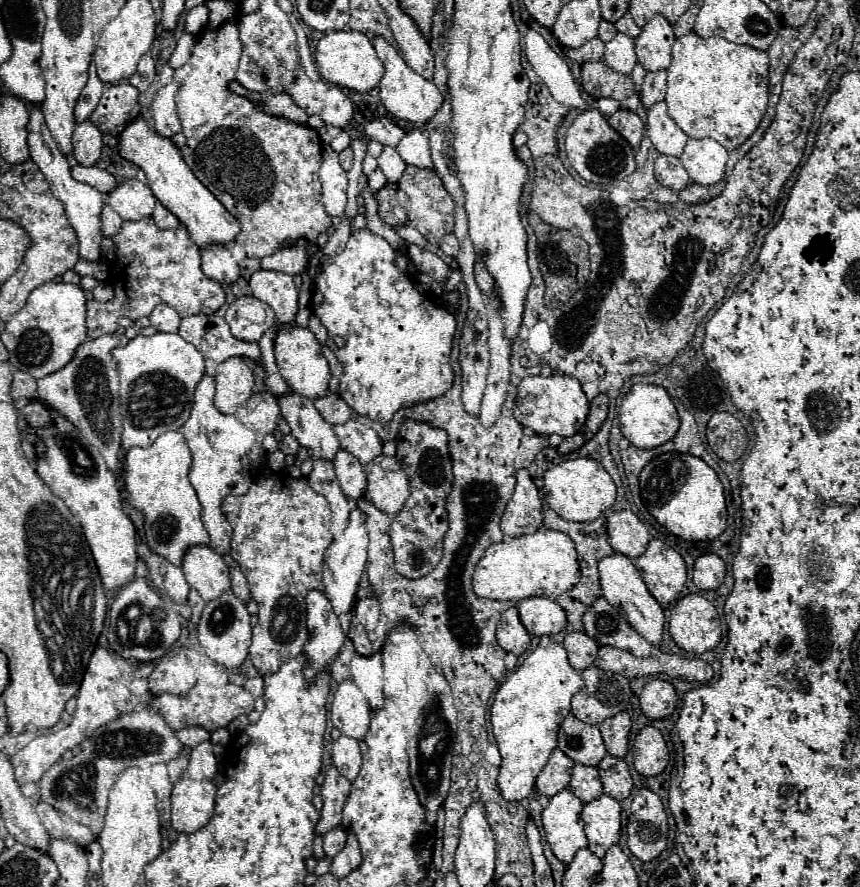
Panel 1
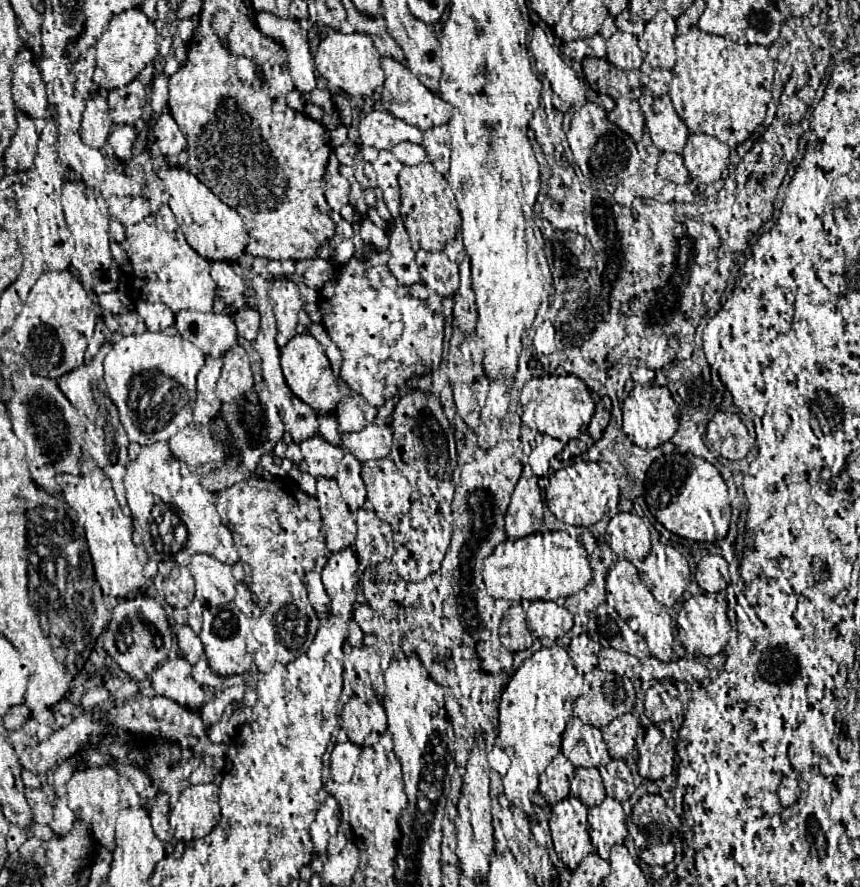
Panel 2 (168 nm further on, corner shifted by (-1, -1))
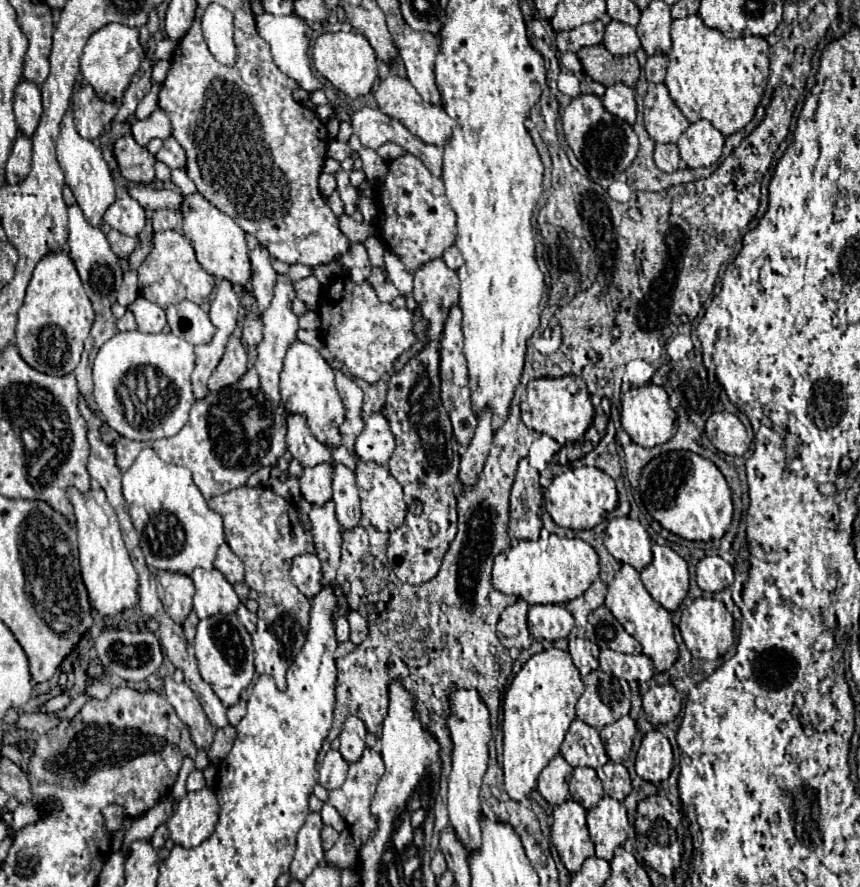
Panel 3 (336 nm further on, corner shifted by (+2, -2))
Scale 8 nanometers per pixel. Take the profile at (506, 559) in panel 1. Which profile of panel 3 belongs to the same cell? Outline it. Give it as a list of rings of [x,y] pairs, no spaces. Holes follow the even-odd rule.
[[[542,534],[538,540],[520,540],[494,558],[492,586],[528,604],[566,604],[584,594],[598,580],[598,556],[580,538]]]

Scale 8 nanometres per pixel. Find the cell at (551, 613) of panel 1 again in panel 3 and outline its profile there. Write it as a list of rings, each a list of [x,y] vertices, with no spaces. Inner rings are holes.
[[[538,604],[528,608],[528,628],[532,638],[554,642],[570,634],[574,618],[562,604]]]

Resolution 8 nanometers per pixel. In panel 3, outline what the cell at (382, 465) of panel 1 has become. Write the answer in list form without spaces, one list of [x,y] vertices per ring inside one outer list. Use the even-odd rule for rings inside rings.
[[[360,462],[354,474],[362,500],[362,514],[372,522],[372,526],[384,532],[392,532],[402,526],[406,516],[404,494],[388,468],[372,462]]]

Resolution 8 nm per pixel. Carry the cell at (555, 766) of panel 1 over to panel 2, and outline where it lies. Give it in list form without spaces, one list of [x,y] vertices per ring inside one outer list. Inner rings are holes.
[[[559,753],[539,777],[539,793],[549,801],[557,803],[569,795],[569,779],[575,775],[575,765]]]

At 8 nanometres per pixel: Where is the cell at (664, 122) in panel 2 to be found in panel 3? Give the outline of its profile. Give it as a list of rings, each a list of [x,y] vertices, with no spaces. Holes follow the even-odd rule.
[[[664,84],[648,86],[648,94],[644,98],[644,126],[656,144],[676,144],[680,134],[690,126],[688,120],[684,118],[684,114],[678,110],[678,106],[668,96],[668,88]]]

